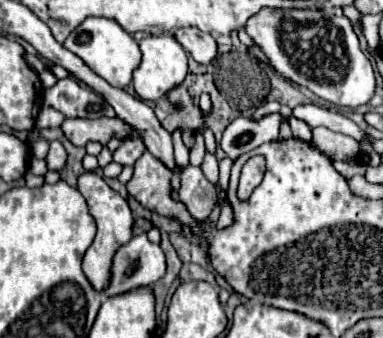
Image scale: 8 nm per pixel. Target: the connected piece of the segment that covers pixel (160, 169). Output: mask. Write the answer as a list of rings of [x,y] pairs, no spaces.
[[[148,151],[136,161],[134,165],[134,177],[126,183],[128,193],[146,209],[158,211],[160,215],[174,217],[184,225],[190,225],[192,229],[198,229],[200,225],[188,215],[186,207],[172,197],[170,189],[170,169],[166,169],[154,155]]]

